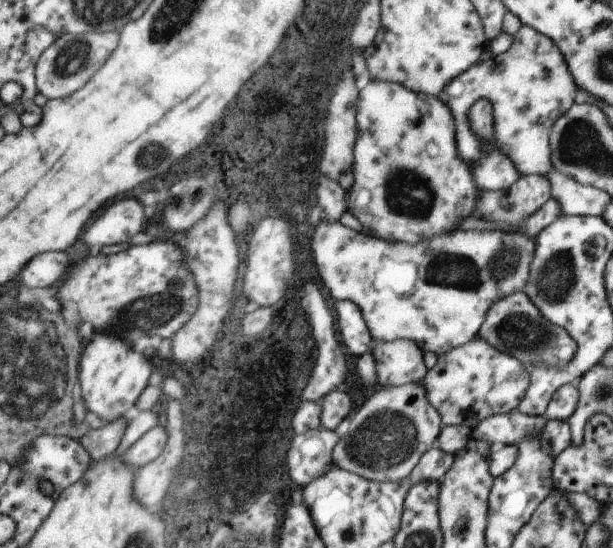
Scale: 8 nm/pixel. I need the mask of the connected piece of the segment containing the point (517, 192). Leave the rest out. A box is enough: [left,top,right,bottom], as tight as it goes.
[475,176,551,224]

